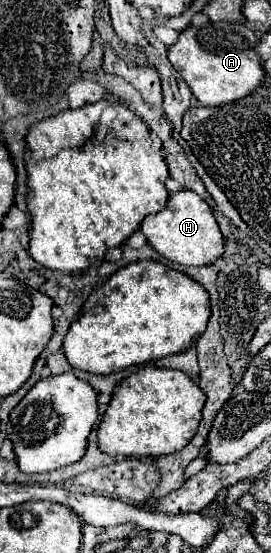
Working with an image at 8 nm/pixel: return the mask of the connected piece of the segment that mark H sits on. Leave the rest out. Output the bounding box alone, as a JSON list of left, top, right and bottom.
[139,190,223,266]

